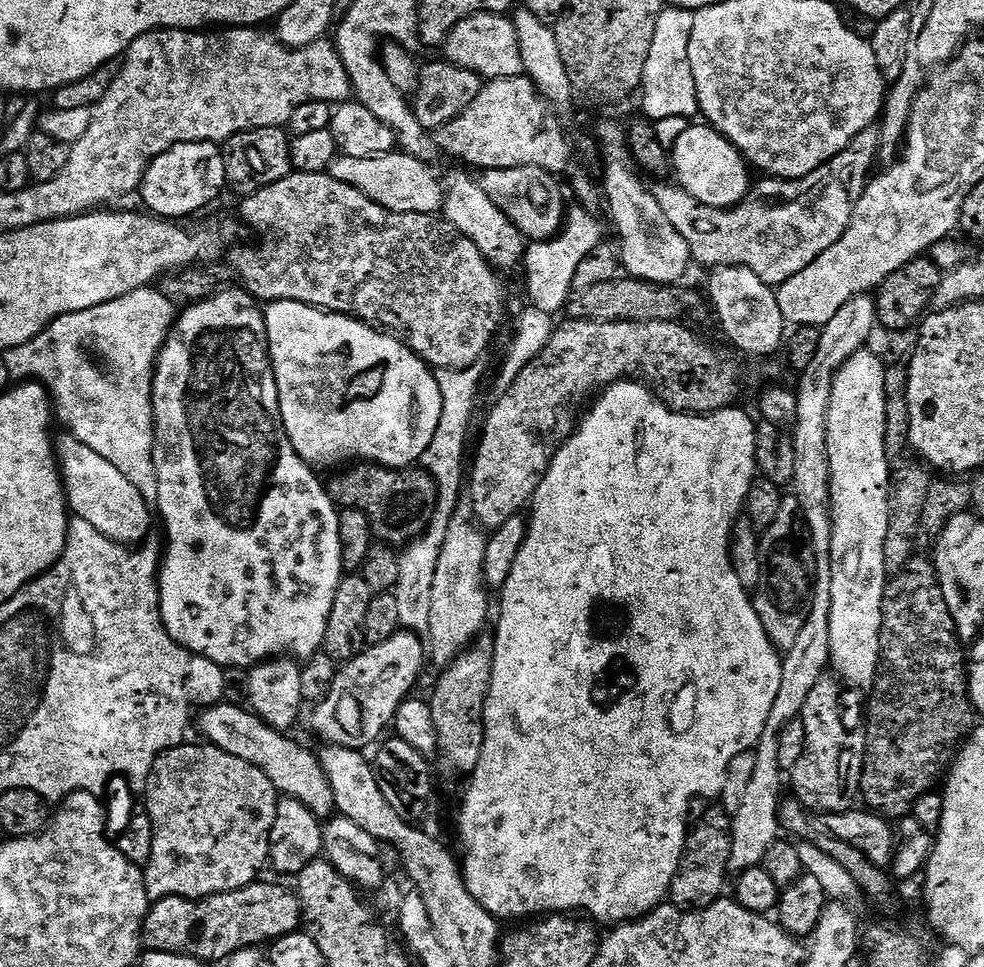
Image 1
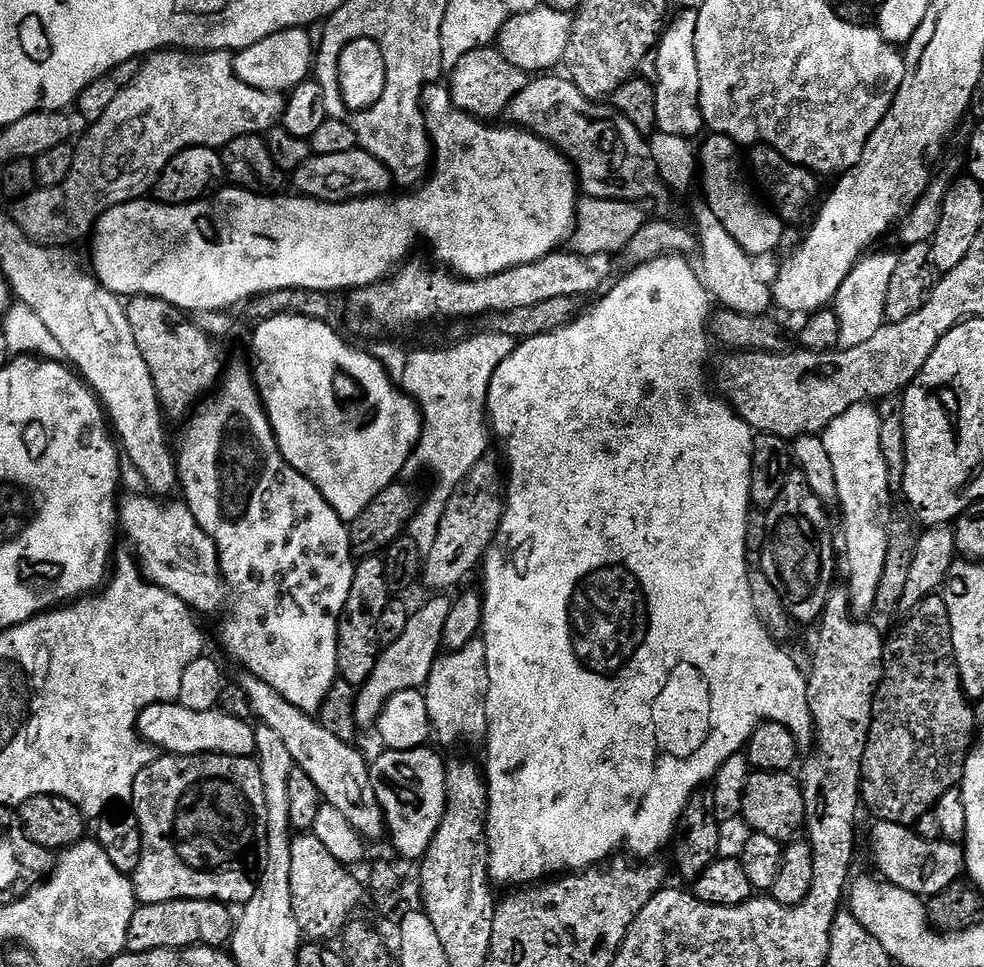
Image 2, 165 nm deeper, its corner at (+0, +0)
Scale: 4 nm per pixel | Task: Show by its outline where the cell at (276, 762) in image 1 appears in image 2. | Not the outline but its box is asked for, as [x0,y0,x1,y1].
[138,702,256,756]

